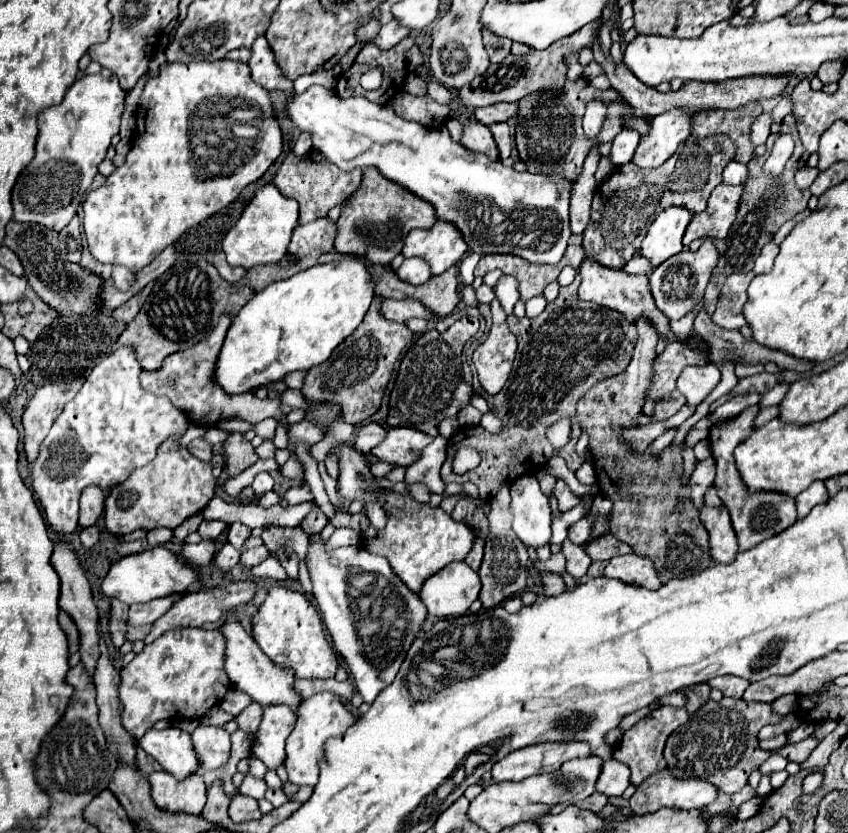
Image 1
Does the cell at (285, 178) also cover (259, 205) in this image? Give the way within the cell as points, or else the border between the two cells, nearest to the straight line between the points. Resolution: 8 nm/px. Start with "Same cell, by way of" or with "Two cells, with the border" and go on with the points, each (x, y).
Two cells, with the border (270, 182), (272, 184), (275, 184), (279, 188), (279, 191), (285, 197), (290, 197), (298, 201), (299, 216), (297, 225)

